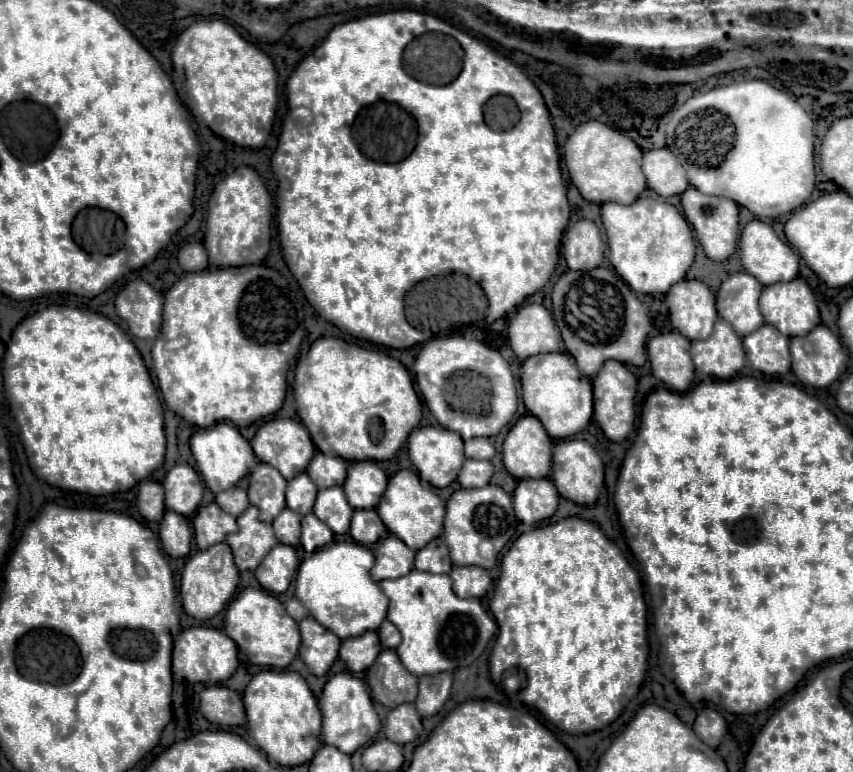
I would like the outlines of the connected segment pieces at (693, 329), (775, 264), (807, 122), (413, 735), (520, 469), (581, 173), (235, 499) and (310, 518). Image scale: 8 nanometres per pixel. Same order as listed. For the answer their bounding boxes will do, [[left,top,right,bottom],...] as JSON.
[[667,281,717,339],[739,219,799,285],[667,81,815,217],[385,703,421,745],[503,415,553,479],[563,121,645,205],[215,487,249,517],[301,513,333,555]]

